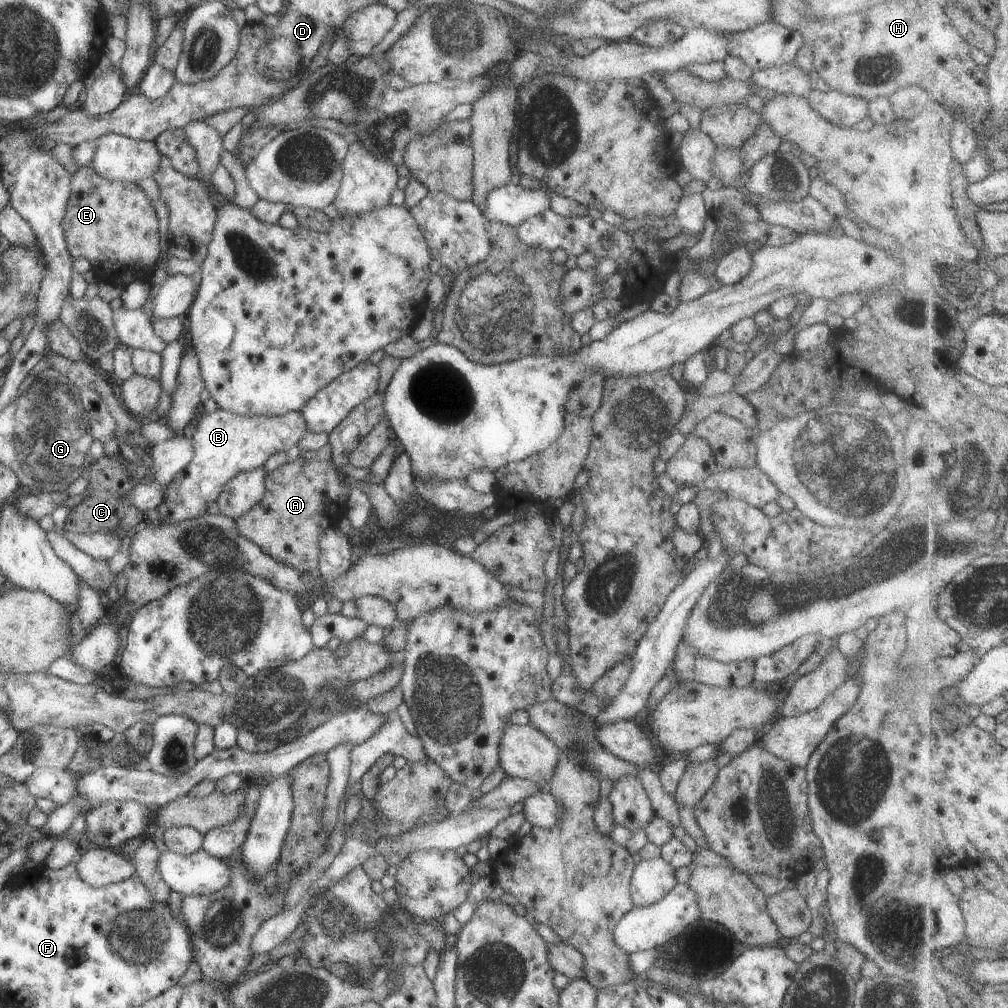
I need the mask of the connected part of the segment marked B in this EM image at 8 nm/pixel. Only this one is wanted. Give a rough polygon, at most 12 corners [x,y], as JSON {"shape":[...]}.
{"shape":[[298,411],[198,413],[159,525],[193,519],[306,432]]}

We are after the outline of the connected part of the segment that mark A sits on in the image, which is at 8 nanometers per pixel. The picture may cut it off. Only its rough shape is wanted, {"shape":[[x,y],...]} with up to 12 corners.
{"shape":[[330,460],[264,477],[233,520],[272,560],[317,577],[319,536],[348,496]]}

